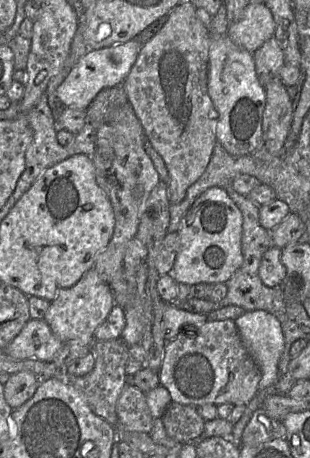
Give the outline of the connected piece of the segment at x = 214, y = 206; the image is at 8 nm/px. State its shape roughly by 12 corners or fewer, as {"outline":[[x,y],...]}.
{"outline":[[224,187],[182,219],[168,273],[226,283],[241,266],[243,217]]}

